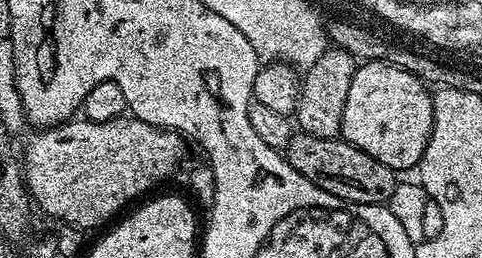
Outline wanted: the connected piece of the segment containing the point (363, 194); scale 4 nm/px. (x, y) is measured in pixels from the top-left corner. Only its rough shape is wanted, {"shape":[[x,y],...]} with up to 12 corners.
{"shape":[[295,132],[286,162],[345,201],[386,205],[400,177],[338,137]]}

